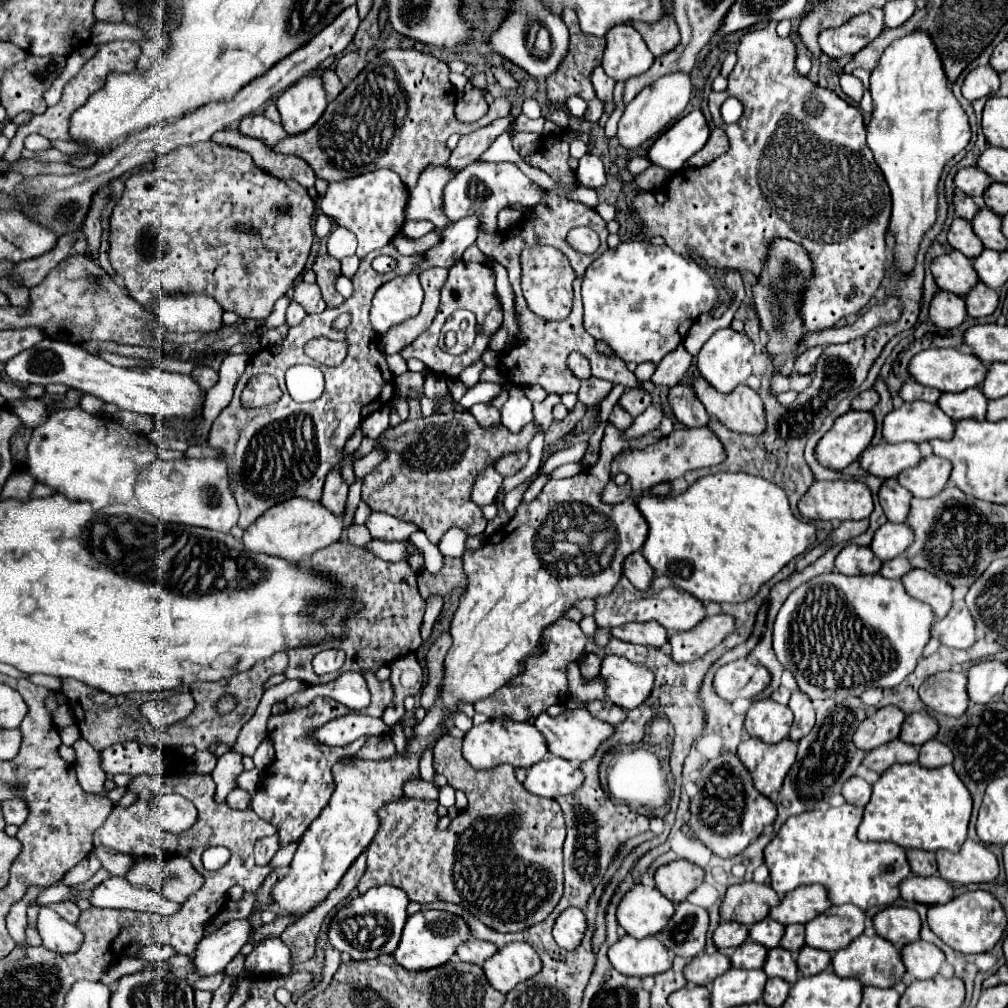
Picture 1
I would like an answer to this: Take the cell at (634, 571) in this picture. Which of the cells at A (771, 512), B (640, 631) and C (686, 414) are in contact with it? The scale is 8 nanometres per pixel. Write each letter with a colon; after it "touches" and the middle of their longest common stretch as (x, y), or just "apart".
A: touches (647, 562)
B: apart
C: apart

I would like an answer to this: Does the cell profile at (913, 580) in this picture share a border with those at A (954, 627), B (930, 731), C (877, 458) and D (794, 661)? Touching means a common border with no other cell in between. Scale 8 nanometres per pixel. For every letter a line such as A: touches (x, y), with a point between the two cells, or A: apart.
A: touches (947, 612)
B: apart
C: apart
D: touches (917, 599)

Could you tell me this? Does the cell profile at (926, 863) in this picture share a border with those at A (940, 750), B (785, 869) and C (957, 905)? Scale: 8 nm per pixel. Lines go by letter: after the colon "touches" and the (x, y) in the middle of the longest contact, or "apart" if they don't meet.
A: apart
B: touches (908, 861)
C: apart

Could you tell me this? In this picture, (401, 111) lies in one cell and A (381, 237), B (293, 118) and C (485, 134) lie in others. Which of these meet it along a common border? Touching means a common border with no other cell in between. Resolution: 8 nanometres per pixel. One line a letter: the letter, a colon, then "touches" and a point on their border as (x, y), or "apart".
A: touches (372, 171)
B: touches (314, 123)
C: touches (485, 125)

